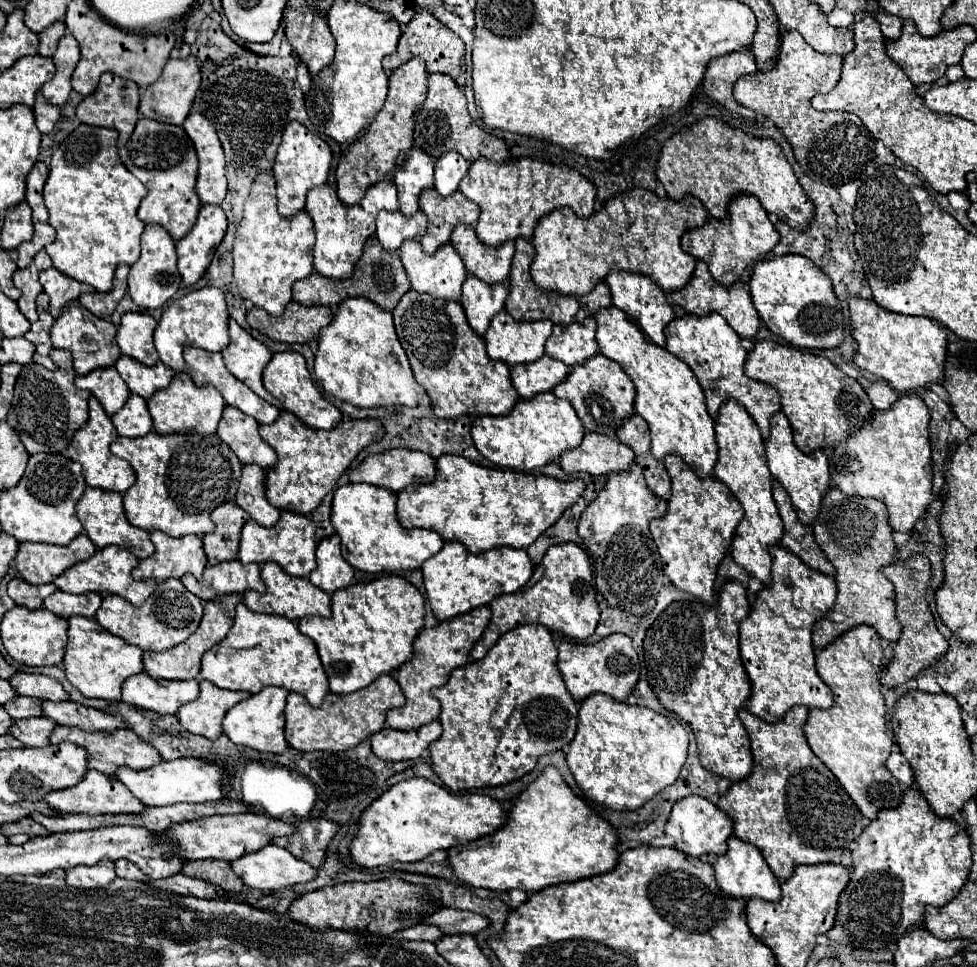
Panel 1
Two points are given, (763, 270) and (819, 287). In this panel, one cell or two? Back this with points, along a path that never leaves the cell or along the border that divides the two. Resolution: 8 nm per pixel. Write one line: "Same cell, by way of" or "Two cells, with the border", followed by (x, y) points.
Same cell, by way of (779, 270), (790, 281), (813, 282), (820, 285)

